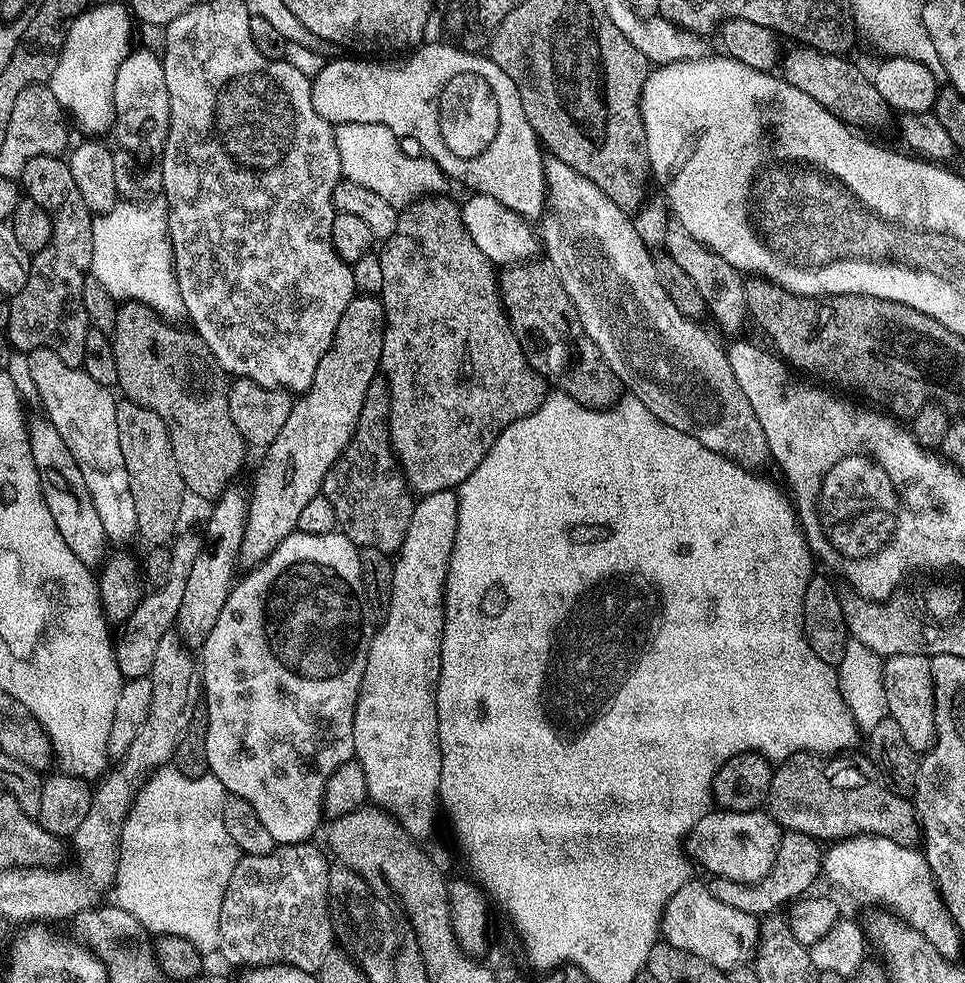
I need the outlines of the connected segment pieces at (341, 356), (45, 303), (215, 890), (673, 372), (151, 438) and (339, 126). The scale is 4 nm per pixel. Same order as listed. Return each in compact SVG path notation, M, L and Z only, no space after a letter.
M357 294L338 318L338 330L332 348L318 364L314 382L293 403L290 418L274 442L263 449L264 461L256 474L248 503L248 521L240 547L239 563L255 566L292 535L298 526L302 509L310 498L321 495L324 479L336 459L346 450L356 429L358 414L370 382L381 371L384 341L384 301L379 295Z
M60 156L30 158L30 162L26 162L26 166L20 171L18 180L27 199L38 202L38 206L42 206L42 210L46 210L50 214L52 238L46 247L34 253L30 266L30 278L26 278L26 286L17 296L11 297L10 322L6 333L8 342L15 351L22 353L33 352L39 348L54 350L54 354L58 354L58 358L62 358L62 362L78 368L84 362L86 334L90 327L86 306L82 302L82 286L84 277L92 266L94 213L88 209L86 201L82 199L78 185L74 182L74 174L70 174L67 159Z
M162 767L145 780L120 835L114 904L126 914L134 914L144 931L153 937L186 938L201 954L209 954L220 947L218 918L222 914L222 898L242 854L230 834L226 834L222 818L226 793L222 782L209 774L202 787L204 808L184 808L184 799L194 784L177 768Z
M555 158L549 159L544 165L544 174L550 191L546 196L548 209L542 217L542 223L544 223L544 232L542 228L543 255L554 266L554 270L558 270L558 278L562 278L562 286L566 286L566 294L570 294L570 302L574 302L588 339L594 342L594 346L598 346L605 362L610 366L613 377L631 395L640 400L642 406L646 406L650 414L654 414L654 418L658 418L666 426L674 426L674 430L682 430L682 434L690 434L690 438L698 438L698 442L702 442L704 448L722 454L727 460L735 460L737 464L743 464L745 468L755 469L760 466L756 464L762 463L763 460L767 461L769 454L766 434L762 434L762 426L758 426L758 418L754 418L754 409L750 407L746 394L742 394L742 386L738 386L738 378L734 378L734 370L728 361L727 351L722 344L720 348L719 342L706 329L699 328L701 325L697 321L689 320L682 314L682 310L678 310L678 306L674 306L674 302L670 302L670 294L666 294L662 282L658 282L658 273L654 271L653 253L642 242L642 238L638 238L638 230L634 230L632 216L618 210L618 206L614 206L614 202L610 202L610 198L606 198L606 194L602 194L602 190L598 190L594 182L590 182L590 178L578 174L578 170L574 170L566 162Z
M127 398L117 403L116 413L118 443L122 445L122 458L126 458L130 494L134 494L134 510L138 513L136 531L139 539L144 539L148 546L167 545L181 527L180 511L184 508L186 489L182 474L178 474L178 462L174 462L174 450L170 446L166 422L162 422L162 418L154 414L154 410L135 404Z
M346 120L337 123L335 129L343 179L358 182L358 186L366 186L366 190L374 190L374 194L390 202L390 206L408 210L433 194L447 193L444 191L450 180L443 170L427 158L407 156L400 145L403 143L392 133L392 129L368 120Z

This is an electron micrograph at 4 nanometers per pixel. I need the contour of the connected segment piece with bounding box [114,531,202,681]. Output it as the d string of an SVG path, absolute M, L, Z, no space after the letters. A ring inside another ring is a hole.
M181 531L171 541L172 561L170 562L170 582L161 588L152 588L138 602L136 609L119 625L120 633L117 631L114 636L114 647L116 650L116 661L119 672L124 678L136 680L139 677L148 676L153 668L154 654L158 651L158 642L162 634L173 631L177 623L178 610L182 606L182 594L186 590L186 578L190 578L190 568L194 566L194 560L198 558L201 537L192 532Z

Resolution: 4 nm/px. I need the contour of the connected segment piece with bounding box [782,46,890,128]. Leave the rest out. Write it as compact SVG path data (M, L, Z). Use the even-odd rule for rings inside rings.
M792 46L788 53L783 53L782 78L790 86L798 86L802 94L810 94L814 102L821 104L832 116L838 117L843 124L855 126L862 124L866 128L872 128L880 124L890 115L890 109L878 94L876 87L872 85L871 79L856 64L851 64L844 56L826 54L817 48L807 46Z

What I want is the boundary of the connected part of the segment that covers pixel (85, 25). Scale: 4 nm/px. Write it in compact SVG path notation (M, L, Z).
M97 3L69 24L66 42L58 50L58 66L54 66L54 74L47 82L54 98L58 98L74 124L76 119L84 134L104 134L100 132L107 128L109 131L116 118L114 78L118 78L118 66L128 57L128 43L134 40L133 17L129 9L120 4Z

